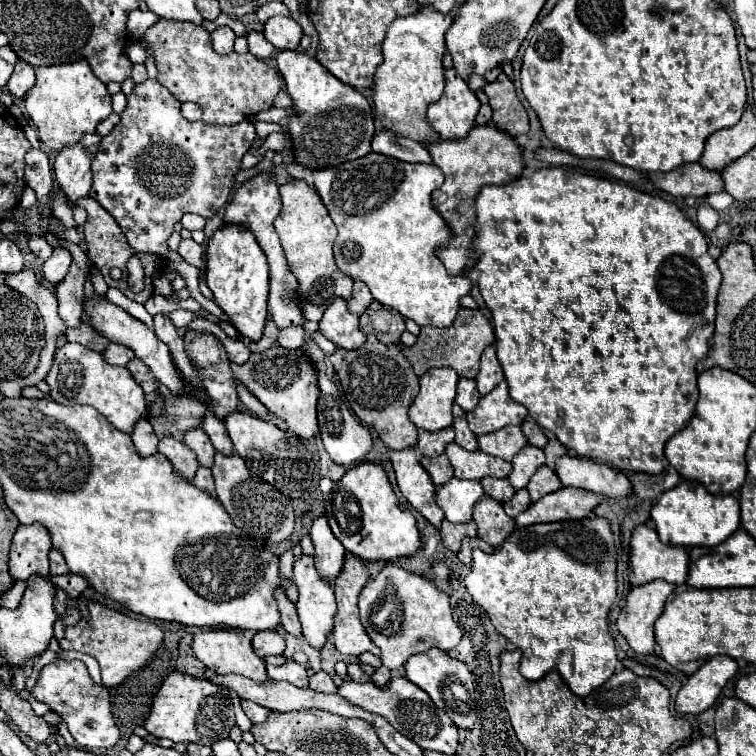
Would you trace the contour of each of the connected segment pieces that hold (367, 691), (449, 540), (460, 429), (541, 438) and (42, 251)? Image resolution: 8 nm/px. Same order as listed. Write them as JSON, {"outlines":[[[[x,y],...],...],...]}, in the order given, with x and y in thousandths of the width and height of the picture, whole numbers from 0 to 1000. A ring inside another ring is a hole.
{"outlines":[[[[520,897],[515,902],[512,913],[501,913],[491,902],[483,902],[483,905],[454,902],[454,907],[446,910],[446,918],[451,923],[478,934],[485,942],[496,942],[496,944],[507,947],[522,966],[528,966],[530,971],[544,976],[560,992],[575,992],[575,995],[586,995],[586,997],[604,997],[607,976],[604,976],[602,958],[594,952],[594,947],[586,939],[581,939],[573,931],[573,926],[565,921],[565,915],[560,915],[554,907],[549,907],[538,897]]],[[[586,688],[583,693],[583,714],[586,720],[597,728],[597,730],[607,730],[610,725],[610,714],[615,709],[631,709],[631,693],[626,688],[615,690],[615,693],[599,693],[594,688]]],[[[599,537],[599,550],[602,550],[602,558],[599,558],[599,566],[602,566],[602,585],[607,590],[612,590],[615,595],[631,595],[631,577],[620,569],[618,563],[618,556],[615,556],[615,545],[610,537]]],[[[702,550],[694,553],[694,558],[689,561],[689,569],[692,569],[692,574],[697,577],[700,587],[705,587],[705,590],[710,590],[710,593],[718,593],[718,590],[724,587],[724,577],[721,577],[718,569],[710,563],[710,558],[705,558]]],[[[44,310],[44,312],[38,315],[38,328],[41,328],[41,333],[44,333],[44,336],[54,339],[57,344],[62,344],[62,341],[67,339],[67,325],[60,320],[60,315],[57,315],[57,312]]]]}

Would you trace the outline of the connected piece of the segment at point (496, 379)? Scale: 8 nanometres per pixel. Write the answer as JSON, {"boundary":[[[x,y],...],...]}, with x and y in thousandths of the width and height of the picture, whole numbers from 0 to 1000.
{"boundary":[[[649,455],[642,460],[642,466],[636,471],[636,487],[634,487],[634,495],[628,500],[634,521],[647,521],[663,503],[665,503],[665,489],[660,484],[655,458]]]}

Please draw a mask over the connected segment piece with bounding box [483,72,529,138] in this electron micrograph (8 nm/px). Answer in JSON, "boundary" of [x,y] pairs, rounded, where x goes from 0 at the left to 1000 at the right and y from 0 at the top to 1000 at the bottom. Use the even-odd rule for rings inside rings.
{"boundary":[[[660,98],[660,103],[649,111],[644,111],[642,124],[647,127],[647,140],[652,143],[652,161],[663,172],[673,175],[676,180],[689,180],[700,175],[700,156],[697,146],[692,143],[689,132],[684,130],[679,108],[671,103],[671,98]]]}

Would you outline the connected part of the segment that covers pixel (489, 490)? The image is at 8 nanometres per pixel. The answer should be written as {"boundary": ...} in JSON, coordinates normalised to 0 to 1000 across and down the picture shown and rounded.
{"boundary":[[[644,630],[636,635],[636,643],[639,643],[642,653],[655,659],[657,664],[668,664],[681,653],[681,646],[673,640],[671,632],[647,632]]]}

